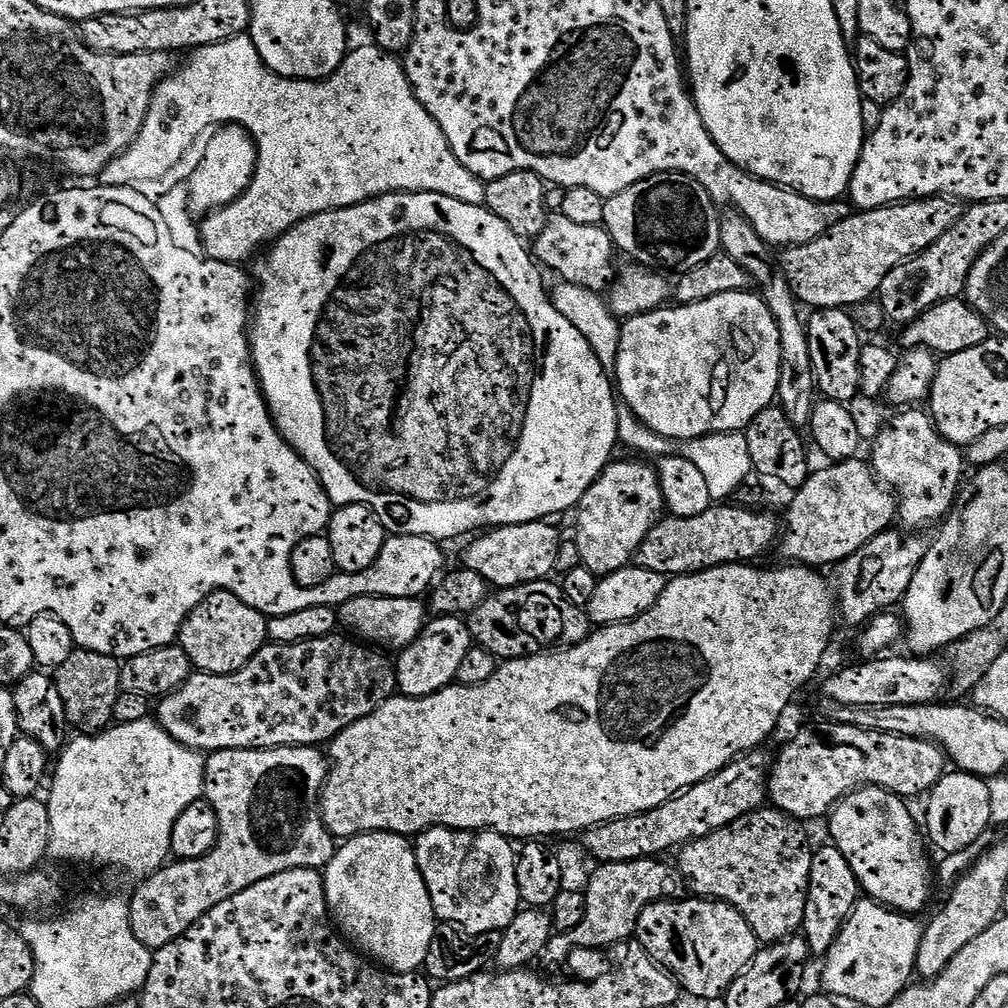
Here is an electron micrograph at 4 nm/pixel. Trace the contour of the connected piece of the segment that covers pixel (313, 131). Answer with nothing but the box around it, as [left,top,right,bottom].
[98,34,485,265]

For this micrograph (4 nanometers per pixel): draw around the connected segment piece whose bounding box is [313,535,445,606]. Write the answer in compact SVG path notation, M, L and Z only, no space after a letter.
M389 535L384 541L378 558L374 558L374 562L370 566L366 566L366 570L362 570L361 572L337 571L336 575L328 579L326 583L322 586L314 586L313 590L324 592L324 596L328 596L328 604L333 606L345 604L354 598L410 598L411 600L415 600L423 597L423 592L425 591L425 595L437 583L441 573L445 571L444 552L440 548L443 547L437 541L425 536Z

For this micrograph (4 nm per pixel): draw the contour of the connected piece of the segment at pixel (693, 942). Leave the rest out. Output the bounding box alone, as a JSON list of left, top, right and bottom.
[634,898,758,1001]

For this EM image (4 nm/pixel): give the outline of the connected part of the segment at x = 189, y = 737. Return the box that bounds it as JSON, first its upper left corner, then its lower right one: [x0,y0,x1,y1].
[158,634,397,754]

